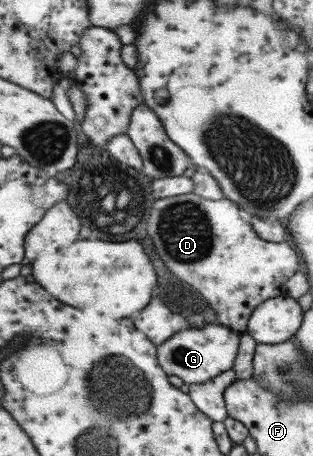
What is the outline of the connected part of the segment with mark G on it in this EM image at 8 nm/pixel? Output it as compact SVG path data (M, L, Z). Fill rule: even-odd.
M212 323L204 329L190 327L158 346L158 360L169 376L178 376L189 385L205 383L229 369L233 370L242 335L243 331L232 330L221 323Z

